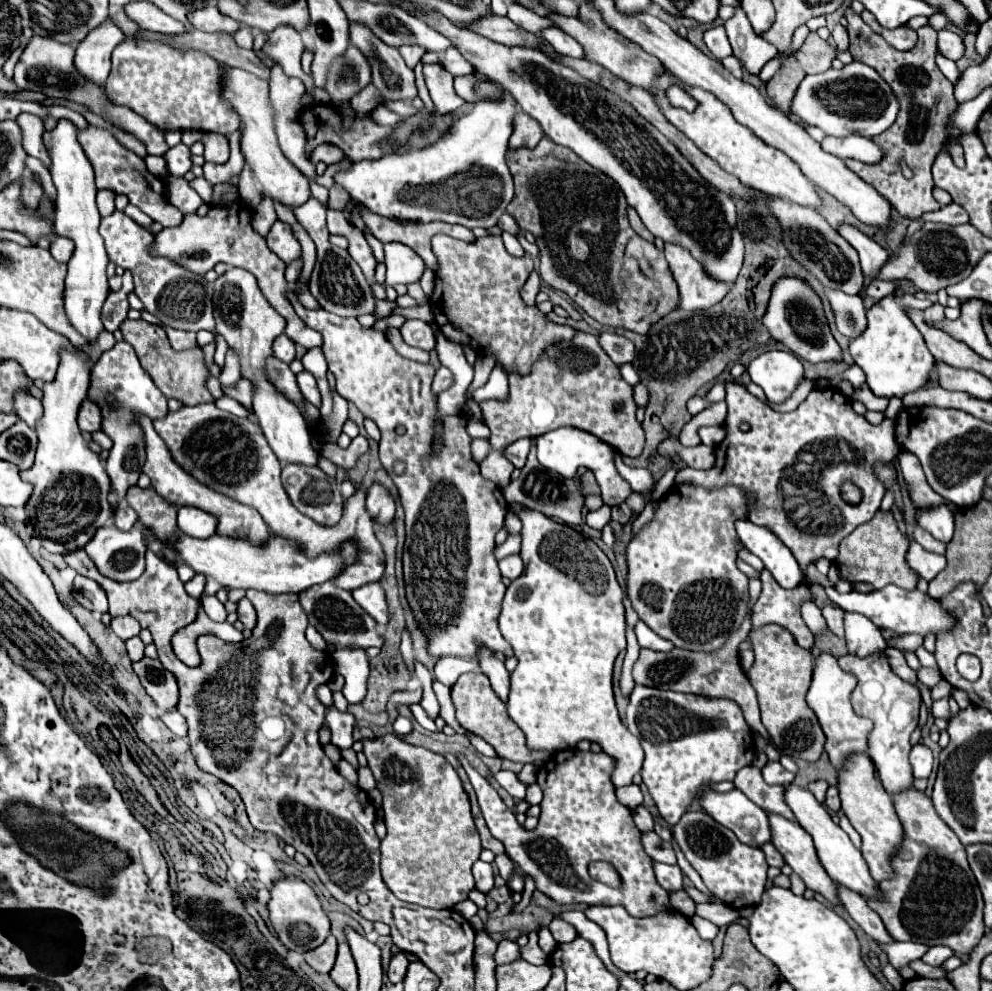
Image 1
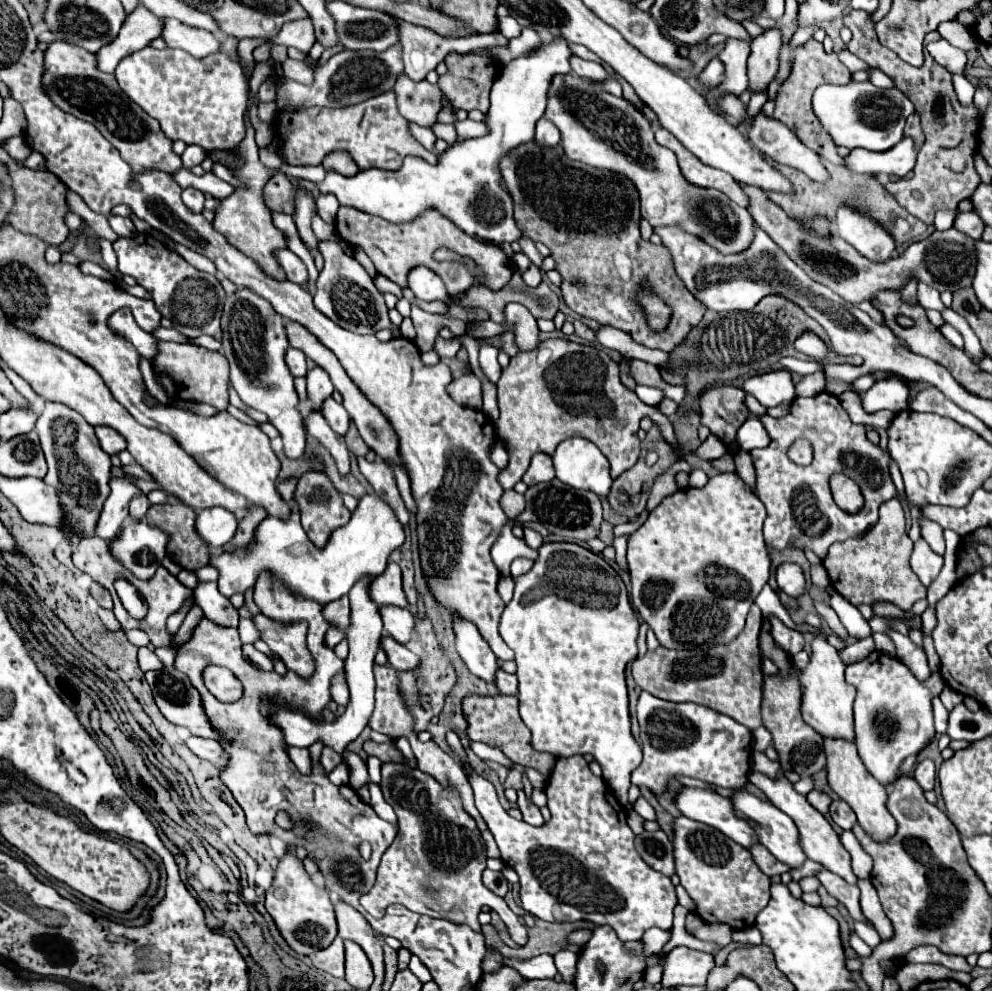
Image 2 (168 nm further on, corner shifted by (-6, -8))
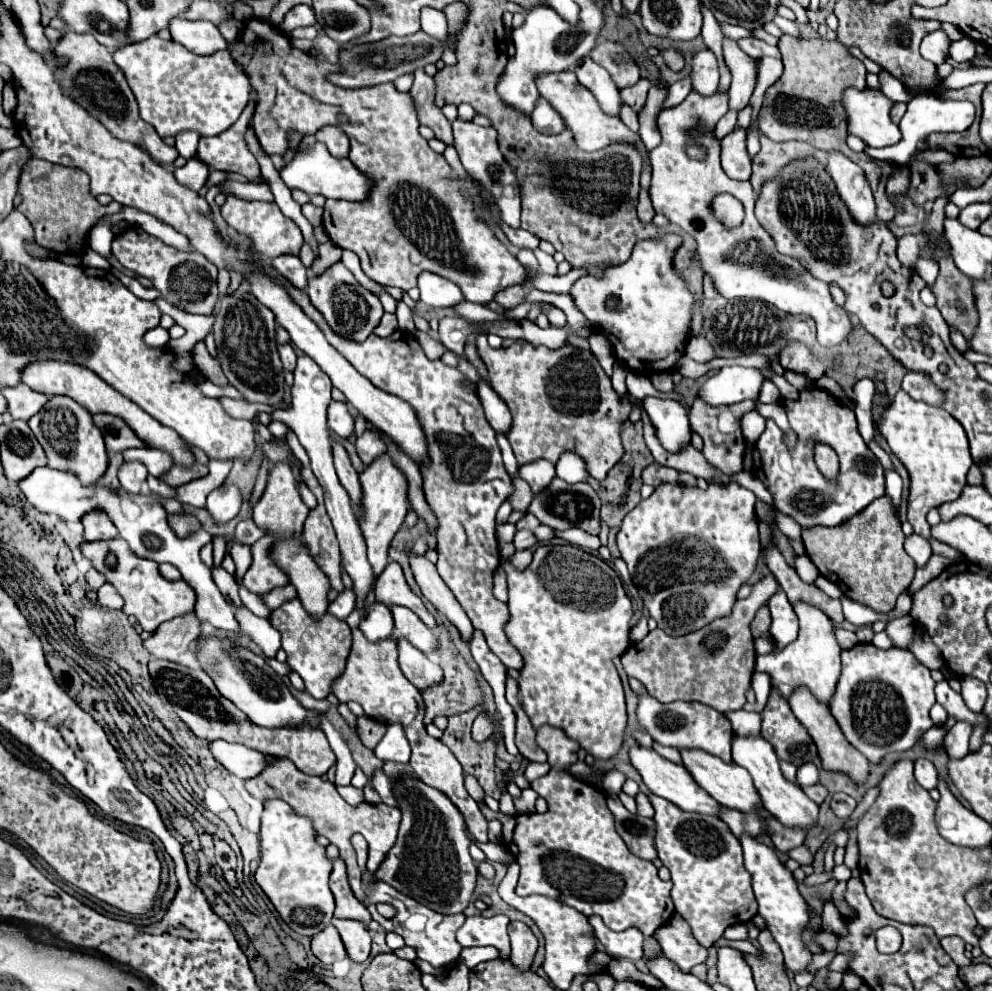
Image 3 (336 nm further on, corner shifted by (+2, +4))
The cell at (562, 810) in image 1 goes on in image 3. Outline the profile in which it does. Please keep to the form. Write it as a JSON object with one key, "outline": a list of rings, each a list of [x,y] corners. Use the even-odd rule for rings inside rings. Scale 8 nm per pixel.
{"outline":[[[549,725],[537,729],[537,743],[545,749],[551,771],[535,779],[533,789],[549,803],[549,811],[543,815],[509,817],[493,813],[485,803],[479,805],[487,819],[499,819],[503,823],[503,843],[521,865],[517,895],[549,895],[587,917],[603,917],[613,931],[635,927],[645,937],[651,937],[655,929],[667,923],[675,913],[669,897],[671,881],[661,881],[651,861],[639,859],[627,849],[615,831],[605,793],[565,771],[577,761],[581,745],[569,739],[561,729]]]}

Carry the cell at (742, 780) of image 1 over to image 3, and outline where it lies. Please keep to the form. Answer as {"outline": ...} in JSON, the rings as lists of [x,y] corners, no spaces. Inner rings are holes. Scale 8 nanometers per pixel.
{"outline":[[[653,743],[653,749],[667,760],[673,761],[677,764],[682,764],[680,752],[672,747],[662,746],[659,743]]]}

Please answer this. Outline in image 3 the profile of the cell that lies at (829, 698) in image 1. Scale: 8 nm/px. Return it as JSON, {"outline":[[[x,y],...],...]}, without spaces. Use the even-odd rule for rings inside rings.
{"outline":[[[797,601],[793,609],[795,615],[799,617],[799,637],[781,651],[773,651],[769,655],[757,655],[755,671],[767,673],[771,677],[771,687],[777,689],[783,697],[789,697],[789,693],[795,687],[805,685],[819,701],[829,703],[829,695],[833,695],[833,687],[837,685],[841,673],[841,659],[839,659],[841,647],[835,637],[835,625],[825,611],[805,601]]]}

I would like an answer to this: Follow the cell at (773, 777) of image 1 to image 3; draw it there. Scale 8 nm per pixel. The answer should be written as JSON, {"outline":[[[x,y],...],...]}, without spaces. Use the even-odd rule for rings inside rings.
{"outline":[[[805,763],[805,765],[801,765],[799,771],[797,771],[797,781],[801,783],[801,787],[819,783],[819,769],[815,767],[815,763]]]}

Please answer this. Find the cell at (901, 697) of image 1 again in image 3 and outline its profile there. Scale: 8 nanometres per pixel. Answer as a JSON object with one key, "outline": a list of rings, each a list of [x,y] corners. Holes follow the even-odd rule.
{"outline":[[[871,643],[843,651],[841,661],[843,669],[829,709],[847,741],[871,763],[879,763],[885,753],[911,749],[919,735],[933,725],[929,717],[929,709],[935,705],[931,671],[905,649],[883,651]]]}

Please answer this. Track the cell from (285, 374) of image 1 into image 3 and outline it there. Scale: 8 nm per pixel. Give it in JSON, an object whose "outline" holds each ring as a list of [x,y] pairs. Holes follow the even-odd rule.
{"outline":[[[333,443],[333,451],[335,451],[333,459],[335,459],[335,469],[337,469],[337,475],[339,475],[339,481],[347,489],[347,493],[351,497],[351,503],[355,507],[361,507],[361,483],[359,483],[359,475],[353,469],[353,465],[351,465],[343,445]]]}

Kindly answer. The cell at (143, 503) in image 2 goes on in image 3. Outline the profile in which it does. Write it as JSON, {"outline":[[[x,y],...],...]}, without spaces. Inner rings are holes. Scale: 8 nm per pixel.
{"outline":[[[123,461],[119,467],[121,487],[129,493],[139,493],[143,481],[147,479],[147,467],[141,461]]]}

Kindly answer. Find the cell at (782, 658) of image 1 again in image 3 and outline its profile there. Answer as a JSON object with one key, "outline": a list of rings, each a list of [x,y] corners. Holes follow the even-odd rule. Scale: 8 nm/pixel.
{"outline":[[[769,693],[769,701],[761,717],[761,737],[773,745],[779,759],[789,761],[793,765],[803,765],[817,757],[817,747],[813,739],[809,737],[805,727],[795,719],[787,699],[781,693]]]}

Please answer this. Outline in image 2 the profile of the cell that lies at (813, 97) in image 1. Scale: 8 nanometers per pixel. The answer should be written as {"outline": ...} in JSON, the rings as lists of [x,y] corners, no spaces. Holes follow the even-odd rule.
{"outline":[[[851,81],[847,85],[819,85],[813,93],[813,111],[835,145],[847,149],[863,147],[869,151],[887,151],[903,139],[903,127],[913,113],[913,103],[897,87],[879,89],[871,81]]]}

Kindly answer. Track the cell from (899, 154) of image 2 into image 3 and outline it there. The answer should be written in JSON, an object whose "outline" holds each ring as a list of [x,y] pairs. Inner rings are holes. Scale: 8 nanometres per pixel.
{"outline":[[[921,93],[921,95],[913,97],[913,101],[909,103],[909,113],[905,113],[901,123],[899,123],[899,129],[903,133],[901,143],[897,143],[893,147],[885,147],[885,149],[867,147],[865,153],[871,155],[873,159],[881,159],[881,161],[889,159],[891,163],[903,165],[917,151],[917,141],[919,139],[925,139],[929,133],[935,133],[935,131],[945,131],[945,133],[967,131],[971,127],[973,119],[975,119],[975,105],[973,103],[969,103],[969,101],[953,101],[953,99],[939,99],[937,95]]]}

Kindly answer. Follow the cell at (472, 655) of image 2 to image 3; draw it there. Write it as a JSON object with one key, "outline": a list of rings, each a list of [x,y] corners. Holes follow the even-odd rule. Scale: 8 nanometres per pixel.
{"outline":[[[411,549],[407,551],[407,555],[421,593],[459,629],[461,637],[469,641],[473,635],[473,625],[457,599],[453,599],[453,593],[445,587],[445,581],[439,577],[435,565],[425,555],[415,555]]]}

